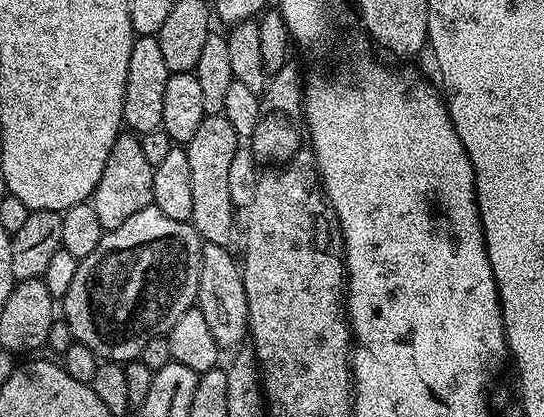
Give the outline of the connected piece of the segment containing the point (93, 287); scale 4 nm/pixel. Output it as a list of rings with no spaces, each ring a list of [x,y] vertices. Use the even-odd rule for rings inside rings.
[[[151,205],[140,209],[140,213],[132,213],[132,217],[128,217],[128,221],[124,221],[124,225],[120,225],[115,231],[105,232],[100,245],[96,245],[96,249],[92,249],[92,253],[88,253],[88,257],[78,261],[76,277],[73,279],[72,285],[69,286],[68,293],[60,300],[61,318],[68,325],[68,329],[73,333],[75,340],[86,345],[92,353],[97,355],[99,360],[113,361],[123,365],[137,360],[141,356],[144,345],[148,345],[148,341],[169,335],[172,325],[176,325],[176,321],[180,321],[180,317],[184,317],[184,313],[190,307],[195,306],[198,298],[202,245],[203,240],[198,238],[197,231],[189,222],[172,221],[172,217],[164,217],[164,213],[160,213],[158,207]]]

